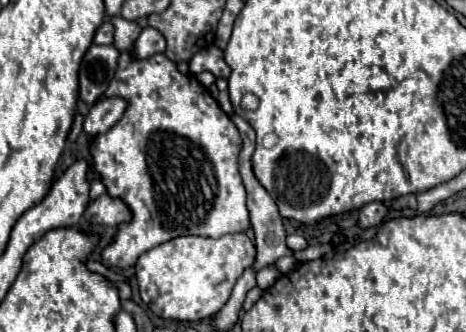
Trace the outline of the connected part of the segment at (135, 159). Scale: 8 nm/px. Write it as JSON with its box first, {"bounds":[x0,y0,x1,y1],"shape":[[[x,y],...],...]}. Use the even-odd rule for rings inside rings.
{"bounds":[89,17,251,271],"shape":[[[113,17],[111,23],[115,25],[113,45],[121,51],[121,57],[105,97],[125,97],[129,99],[129,107],[115,127],[93,139],[89,151],[93,157],[93,167],[107,187],[107,195],[121,199],[129,207],[131,219],[117,227],[113,243],[101,251],[101,263],[105,267],[125,271],[135,267],[139,255],[145,251],[181,235],[221,237],[227,233],[245,233],[251,223],[245,205],[247,191],[239,175],[241,135],[235,123],[211,97],[211,93],[195,79],[195,75],[181,75],[177,65],[169,61],[167,55],[159,53],[145,61],[131,57],[133,43],[141,33],[141,27],[135,21]]]}

